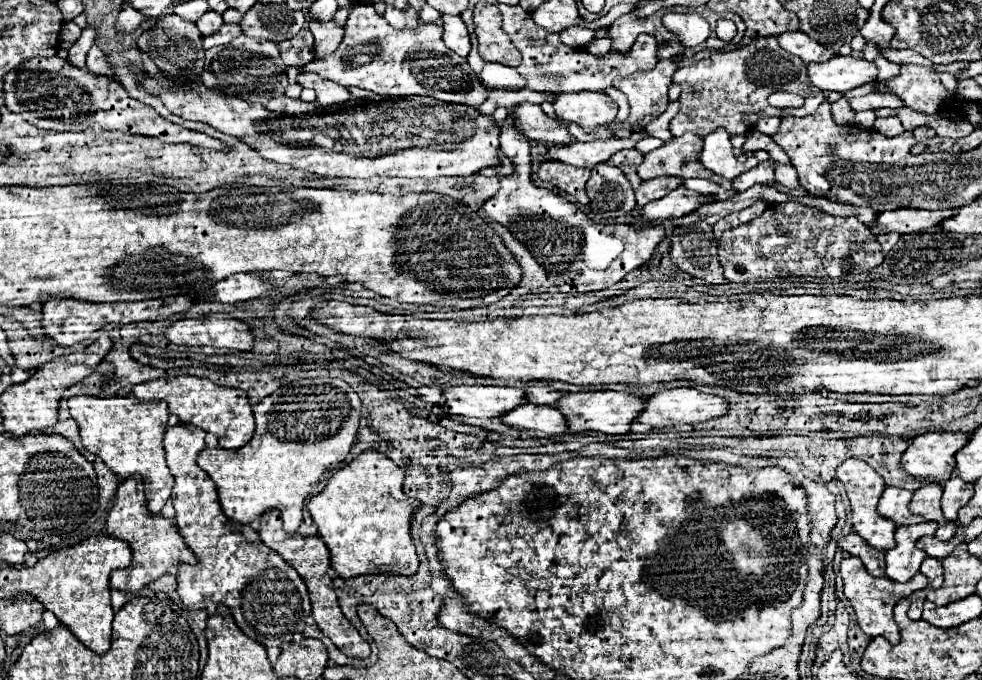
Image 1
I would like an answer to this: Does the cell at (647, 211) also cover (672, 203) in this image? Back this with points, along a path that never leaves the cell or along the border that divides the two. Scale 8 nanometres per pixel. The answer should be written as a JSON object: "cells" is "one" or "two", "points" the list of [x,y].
{"cells":"one","points":[[659,210]]}

